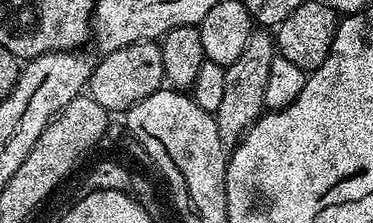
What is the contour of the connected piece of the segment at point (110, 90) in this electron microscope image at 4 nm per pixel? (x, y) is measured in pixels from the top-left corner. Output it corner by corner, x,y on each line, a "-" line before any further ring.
143,40
141,44
131,44
103,53
99,59
95,61
86,92
94,102
98,102
98,106
102,106
110,114
127,113
128,109
142,102
142,98
150,98
150,94
157,92
165,83
159,43

